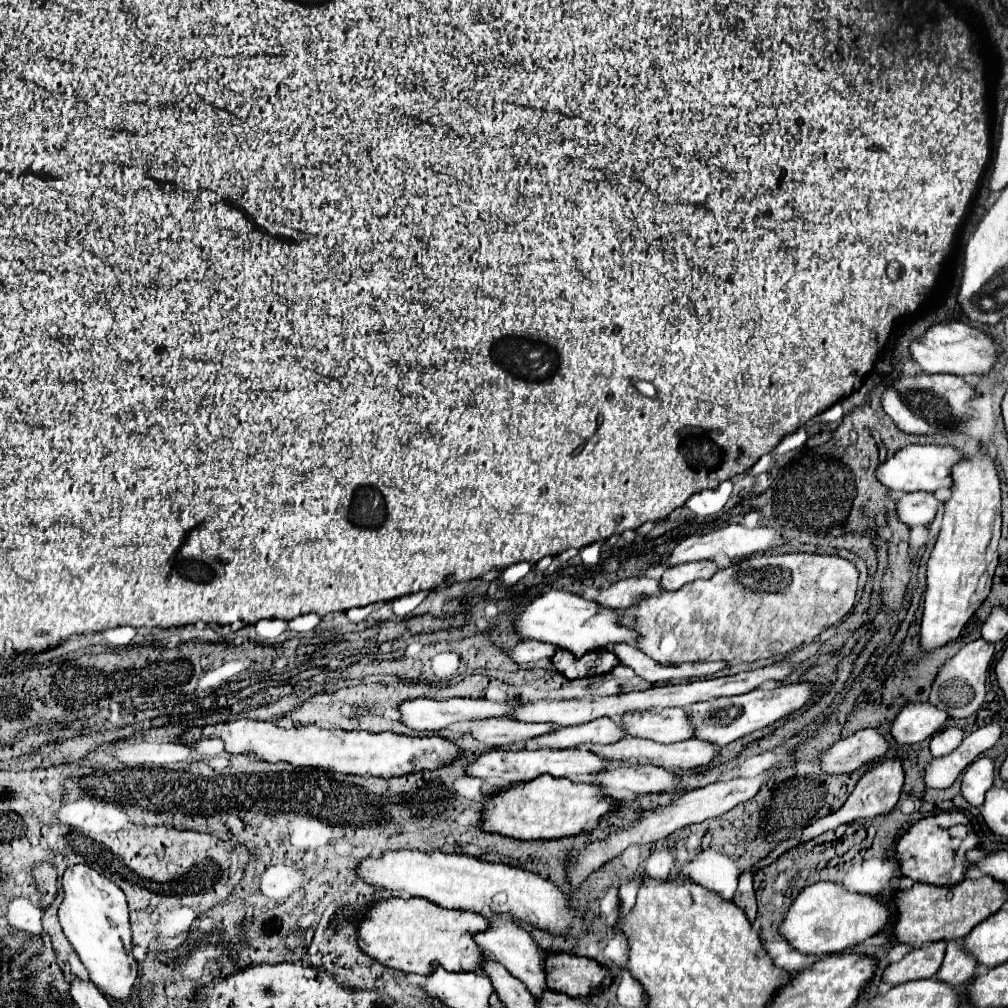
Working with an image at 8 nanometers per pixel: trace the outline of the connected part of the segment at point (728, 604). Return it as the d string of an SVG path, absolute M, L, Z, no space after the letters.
M754 554L752 558L744 558L738 564L732 564L728 568L724 568L720 574L714 574L708 580L696 580L690 582L688 586L682 586L680 590L674 592L662 592L660 596L652 596L642 600L638 606L624 610L624 626L638 626L636 630L640 630L640 642L636 642L640 646L640 650L644 650L650 658L654 658L656 662L664 662L664 664L682 664L682 662L700 662L700 660L726 660L730 664L738 664L738 662L754 662L760 658L772 658L772 656L780 656L780 654L788 654L804 644L814 642L820 632L824 632L826 628L842 622L846 618L846 614L850 614L850 610L854 608L854 600L856 600L856 590L858 590L858 570L852 562L840 558L840 556L822 556L822 554Z

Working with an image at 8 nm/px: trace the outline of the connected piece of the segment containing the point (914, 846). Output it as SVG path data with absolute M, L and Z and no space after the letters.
M948 812L948 814L938 814L938 816L928 816L920 822L916 822L898 842L896 846L896 858L900 862L900 872L916 882L926 882L926 884L956 884L966 878L968 870L968 860L966 852L976 848L980 838L978 834L970 828L968 834L962 840L954 840L952 828L958 824L968 822L968 818L962 812Z

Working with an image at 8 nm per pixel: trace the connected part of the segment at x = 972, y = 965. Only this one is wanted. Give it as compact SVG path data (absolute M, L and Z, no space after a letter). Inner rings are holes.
M950 940L938 976L942 982L952 982L954 986L964 984L976 976L976 966L976 958L964 948L962 940Z

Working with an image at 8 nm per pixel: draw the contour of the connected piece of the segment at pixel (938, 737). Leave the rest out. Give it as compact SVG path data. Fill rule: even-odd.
M946 728L946 730L932 736L930 752L934 758L948 756L950 752L954 752L962 744L962 740L964 740L964 734L960 728Z

